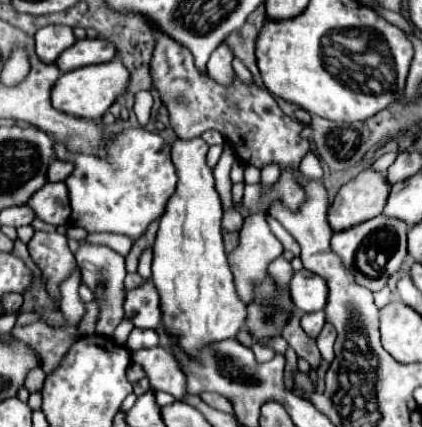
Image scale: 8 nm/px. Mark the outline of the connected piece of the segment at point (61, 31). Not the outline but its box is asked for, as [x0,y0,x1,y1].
[34,26,76,64]

